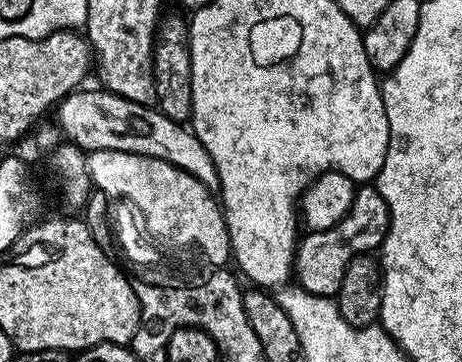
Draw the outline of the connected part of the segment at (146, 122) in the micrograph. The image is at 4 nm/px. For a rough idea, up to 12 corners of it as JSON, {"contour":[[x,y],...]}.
{"contour":[[106,88],[58,103],[57,125],[84,152],[116,150],[207,176],[205,144],[158,108]]}

